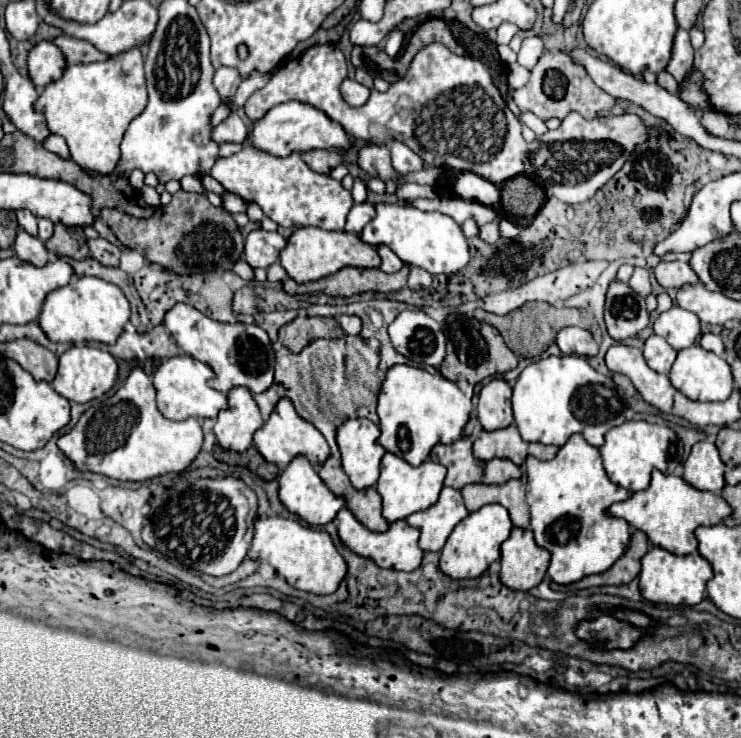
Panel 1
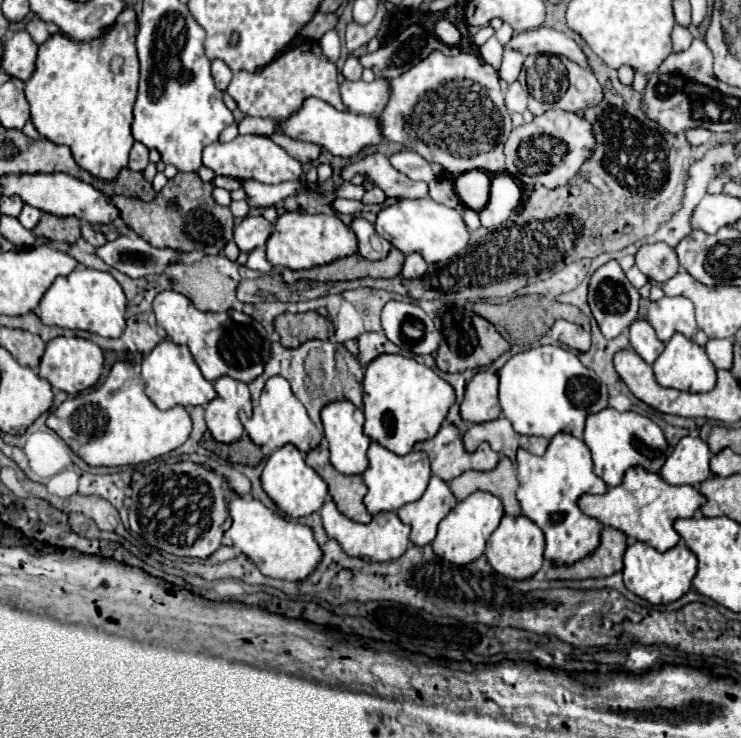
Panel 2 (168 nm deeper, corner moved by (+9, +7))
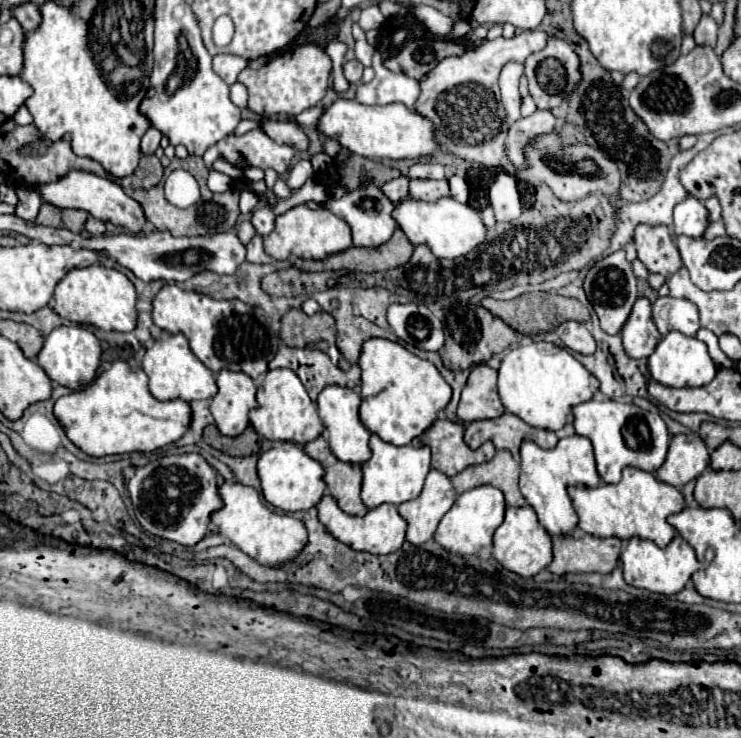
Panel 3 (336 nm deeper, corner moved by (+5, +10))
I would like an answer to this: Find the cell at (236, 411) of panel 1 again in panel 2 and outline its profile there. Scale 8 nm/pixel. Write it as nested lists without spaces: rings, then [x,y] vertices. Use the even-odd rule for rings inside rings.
[[[221,376],[213,382],[217,398],[205,408],[205,422],[217,442],[231,444],[241,438],[243,424],[239,418],[241,410],[251,410],[251,396],[245,382]]]

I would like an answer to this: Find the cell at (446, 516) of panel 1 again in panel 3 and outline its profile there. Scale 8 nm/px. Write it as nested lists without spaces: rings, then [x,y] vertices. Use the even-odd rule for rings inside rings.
[[[431,469],[425,487],[417,499],[399,505],[399,515],[407,521],[407,541],[413,545],[423,545],[433,539],[433,533],[441,517],[455,503],[457,493],[451,479],[437,469]]]

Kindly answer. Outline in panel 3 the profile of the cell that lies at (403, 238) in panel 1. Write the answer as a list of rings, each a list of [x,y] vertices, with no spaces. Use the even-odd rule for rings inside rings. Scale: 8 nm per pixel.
[[[409,197],[395,205],[391,217],[407,235],[411,245],[427,245],[439,259],[455,259],[467,255],[471,249],[475,249],[475,245],[483,243],[485,237],[485,225],[481,223],[479,213],[469,205],[457,203],[453,197],[441,197],[433,203]]]

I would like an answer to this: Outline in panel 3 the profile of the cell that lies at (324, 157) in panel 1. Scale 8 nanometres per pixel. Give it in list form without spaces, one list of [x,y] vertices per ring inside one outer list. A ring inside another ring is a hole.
[[[271,119],[271,121],[267,121],[267,125],[263,125],[263,131],[279,145],[291,145],[297,151],[307,151],[307,147],[309,147],[309,137],[295,123]]]

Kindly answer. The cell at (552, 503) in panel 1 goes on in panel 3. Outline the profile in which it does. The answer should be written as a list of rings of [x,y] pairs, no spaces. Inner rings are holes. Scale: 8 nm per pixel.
[[[581,435],[563,437],[555,449],[539,449],[533,441],[523,441],[521,445],[521,479],[519,487],[521,493],[531,505],[539,517],[539,523],[547,529],[551,537],[571,537],[577,529],[579,517],[571,505],[571,497],[567,495],[569,485],[585,485],[585,487],[597,487],[601,483],[601,477],[595,467],[593,459],[593,447],[591,441],[587,441]]]

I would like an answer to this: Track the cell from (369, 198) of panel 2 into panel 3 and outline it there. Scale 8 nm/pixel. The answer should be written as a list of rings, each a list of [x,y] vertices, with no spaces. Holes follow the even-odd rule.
[[[397,177],[397,179],[389,181],[389,183],[385,183],[381,187],[381,191],[391,203],[397,205],[399,201],[403,201],[407,197],[407,177]]]

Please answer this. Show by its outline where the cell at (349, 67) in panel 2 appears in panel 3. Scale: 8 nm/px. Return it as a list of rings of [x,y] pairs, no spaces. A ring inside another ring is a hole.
[[[357,59],[347,61],[347,63],[343,65],[343,73],[345,73],[345,79],[347,79],[349,83],[359,83],[359,81],[361,81],[361,75],[363,75],[363,65],[361,65]]]

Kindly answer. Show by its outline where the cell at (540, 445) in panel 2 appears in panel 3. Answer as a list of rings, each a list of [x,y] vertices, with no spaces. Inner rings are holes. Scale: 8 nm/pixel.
[[[503,413],[497,419],[487,421],[473,421],[465,429],[465,443],[471,449],[477,449],[485,441],[493,441],[497,449],[507,449],[515,457],[519,455],[519,443],[523,439],[537,443],[541,449],[549,449],[547,441],[539,441],[539,429],[529,429],[527,437],[523,437],[523,429],[527,429],[527,423],[511,413]]]

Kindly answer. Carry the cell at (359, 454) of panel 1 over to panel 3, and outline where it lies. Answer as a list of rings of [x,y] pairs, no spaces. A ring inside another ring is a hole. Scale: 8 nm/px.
[[[329,385],[327,389],[323,389],[319,393],[319,399],[317,399],[319,417],[324,425],[322,436],[326,441],[329,441],[333,455],[339,461],[361,465],[361,463],[371,459],[371,451],[369,451],[371,433],[365,429],[365,425],[359,419],[359,405],[361,405],[361,397],[353,389],[339,387],[339,385]]]

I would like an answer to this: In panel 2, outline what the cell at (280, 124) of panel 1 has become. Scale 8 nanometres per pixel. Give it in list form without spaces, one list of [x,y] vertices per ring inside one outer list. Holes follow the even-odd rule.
[[[317,98],[305,100],[299,112],[295,112],[293,116],[281,122],[281,130],[295,140],[313,142],[329,150],[333,156],[343,156],[343,158],[355,158],[363,148],[377,146],[385,140],[383,128],[377,116],[363,116],[363,114],[353,114],[347,110],[335,110],[331,104]]]

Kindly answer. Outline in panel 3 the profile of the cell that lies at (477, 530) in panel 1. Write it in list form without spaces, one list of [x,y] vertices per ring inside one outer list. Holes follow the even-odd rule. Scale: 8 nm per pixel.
[[[481,485],[469,489],[467,493],[461,493],[453,503],[453,507],[445,513],[433,539],[449,553],[475,555],[483,547],[491,545],[495,529],[503,523],[503,515],[505,515],[505,497],[499,489],[495,489],[493,485]]]

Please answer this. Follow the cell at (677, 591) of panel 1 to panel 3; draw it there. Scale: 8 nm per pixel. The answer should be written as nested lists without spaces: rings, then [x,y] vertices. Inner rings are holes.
[[[679,535],[663,549],[657,547],[649,539],[633,537],[633,539],[627,541],[625,551],[621,553],[621,563],[623,563],[623,577],[629,585],[641,587],[641,589],[647,589],[647,591],[653,591],[653,593],[661,593],[661,595],[679,593],[687,585],[691,575],[701,567],[701,563],[695,557],[695,551]]]

